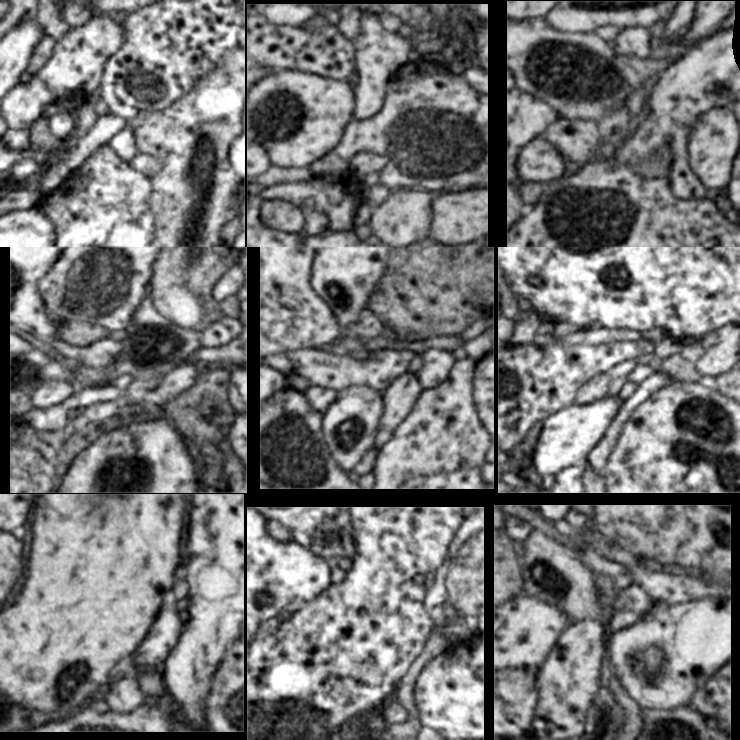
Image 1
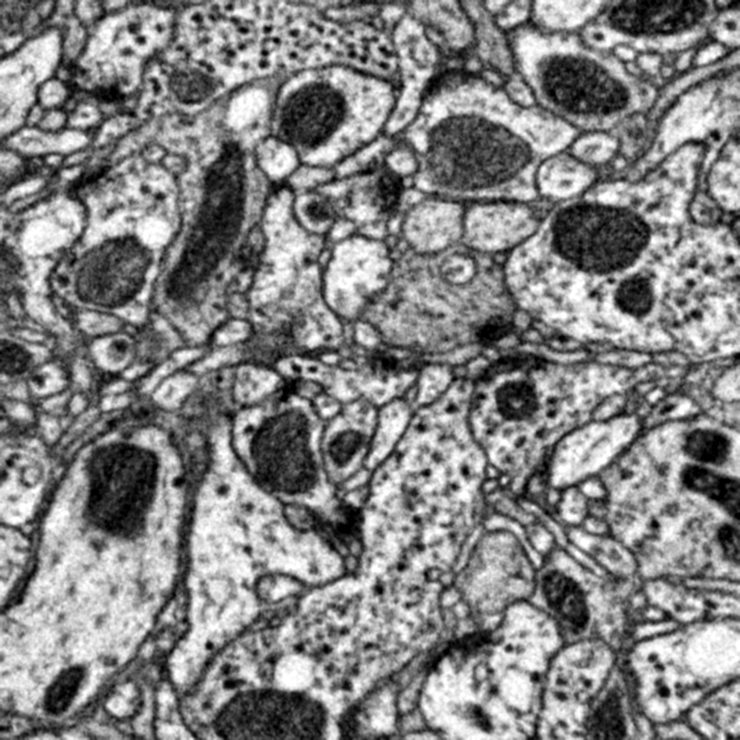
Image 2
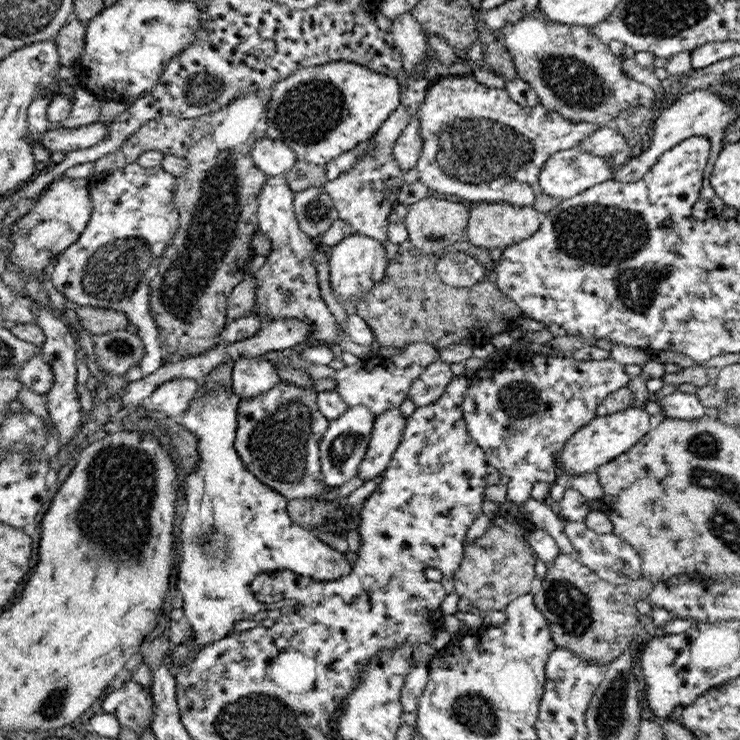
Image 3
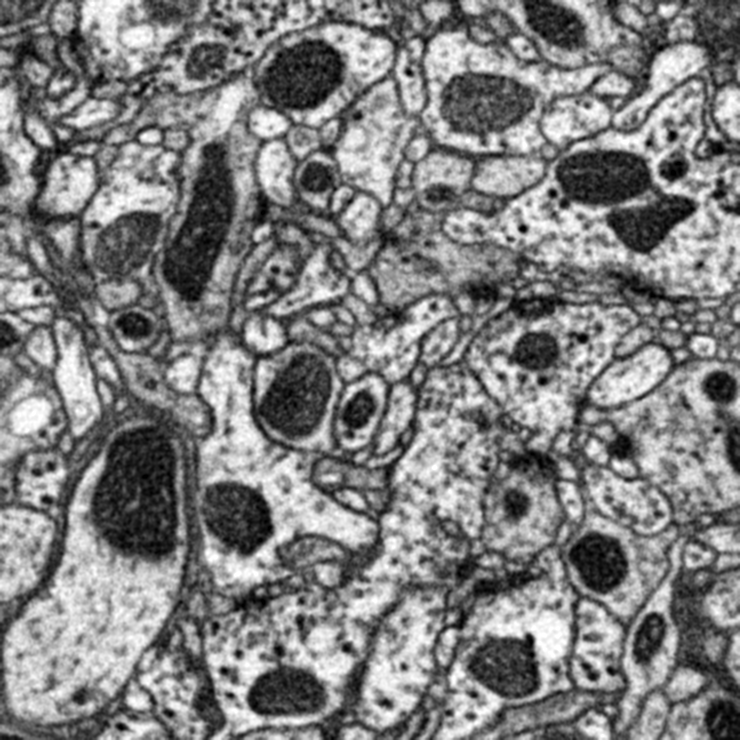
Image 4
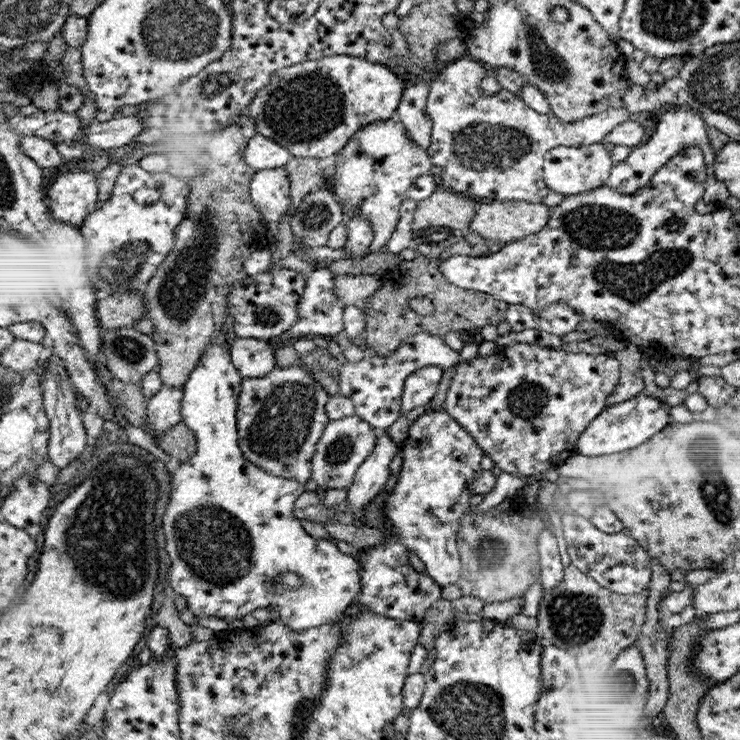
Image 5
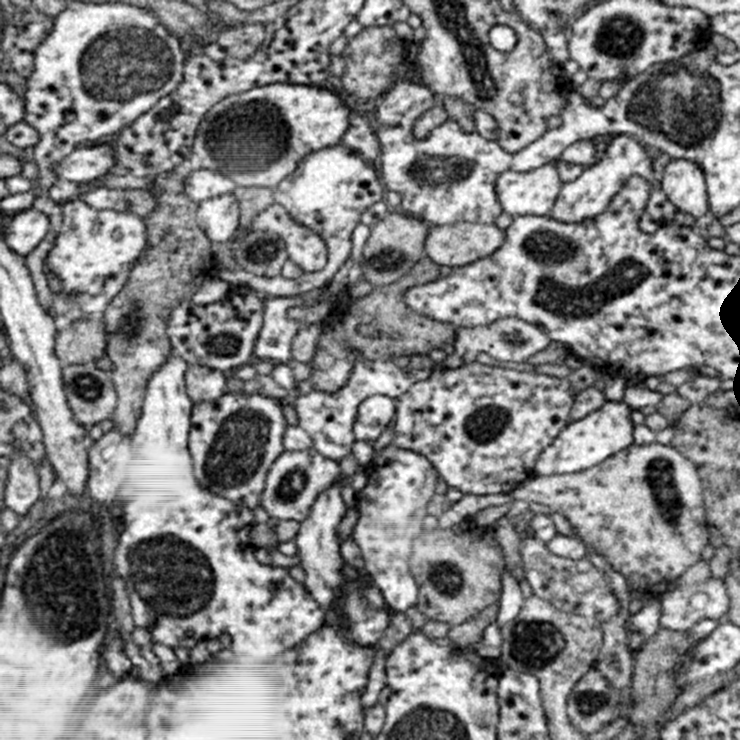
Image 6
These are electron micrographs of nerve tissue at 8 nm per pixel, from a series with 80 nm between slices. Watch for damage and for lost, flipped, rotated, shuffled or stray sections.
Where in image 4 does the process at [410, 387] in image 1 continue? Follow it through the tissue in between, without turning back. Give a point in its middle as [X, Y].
[402, 405]

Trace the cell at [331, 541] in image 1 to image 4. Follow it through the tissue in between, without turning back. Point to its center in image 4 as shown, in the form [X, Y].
[297, 392]

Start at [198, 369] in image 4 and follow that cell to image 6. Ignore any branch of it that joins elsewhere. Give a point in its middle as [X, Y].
[111, 457]

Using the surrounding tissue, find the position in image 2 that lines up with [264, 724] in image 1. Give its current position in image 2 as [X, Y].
[269, 714]

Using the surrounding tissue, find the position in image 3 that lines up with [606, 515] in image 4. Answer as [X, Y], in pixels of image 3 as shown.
[582, 568]

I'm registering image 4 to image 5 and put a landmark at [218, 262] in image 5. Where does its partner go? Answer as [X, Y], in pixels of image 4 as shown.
[224, 233]

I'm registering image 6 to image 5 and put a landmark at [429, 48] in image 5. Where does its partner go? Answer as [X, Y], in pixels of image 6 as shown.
[374, 76]

